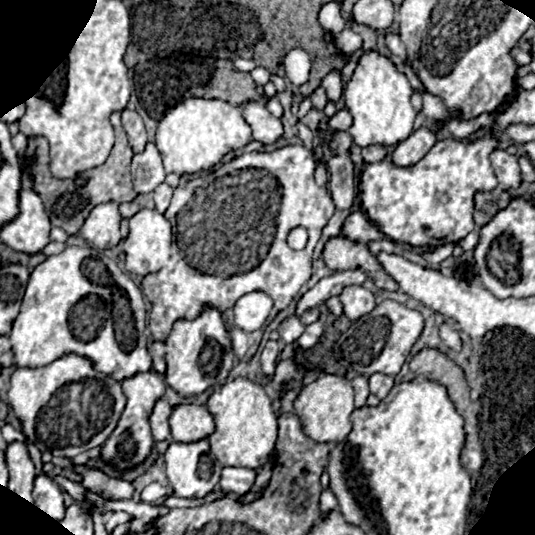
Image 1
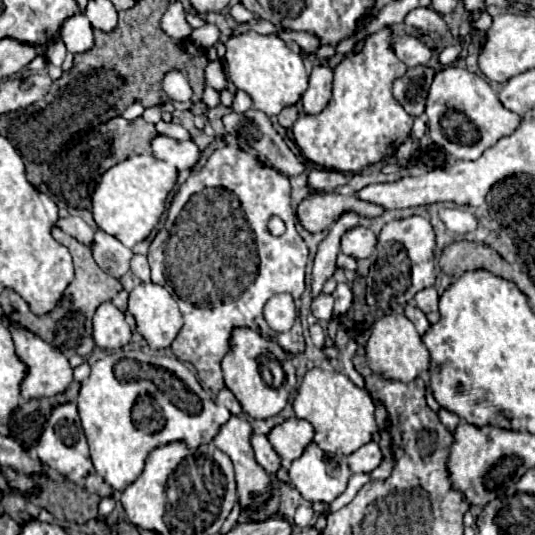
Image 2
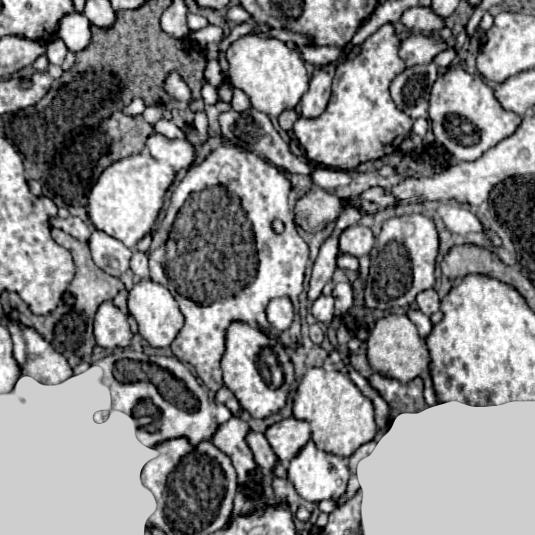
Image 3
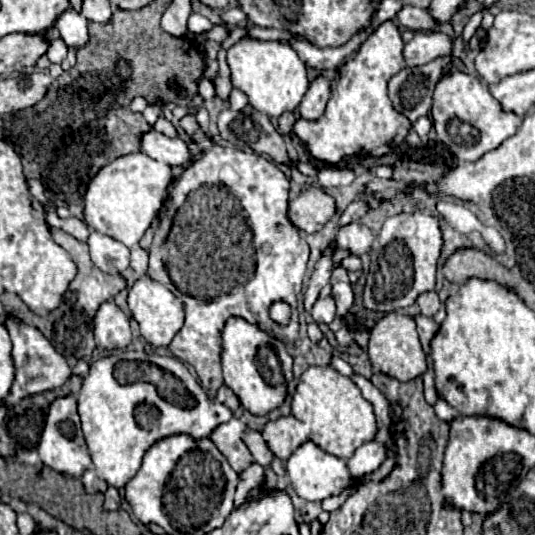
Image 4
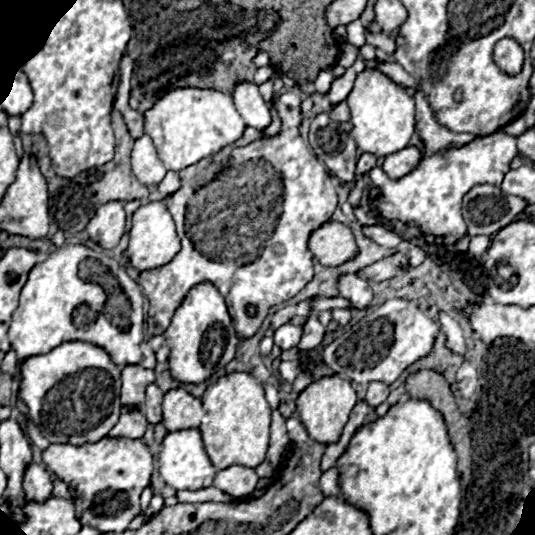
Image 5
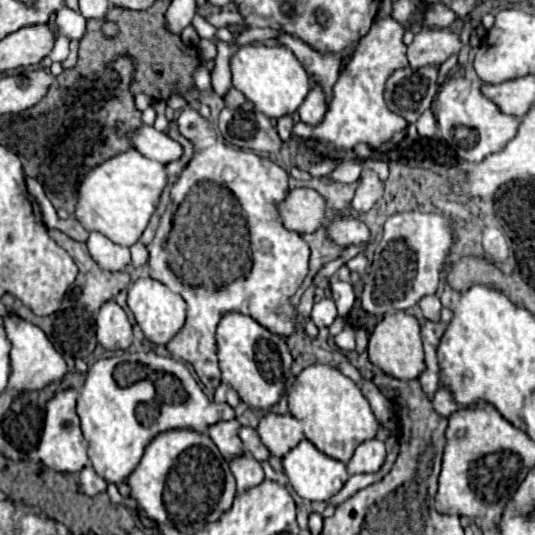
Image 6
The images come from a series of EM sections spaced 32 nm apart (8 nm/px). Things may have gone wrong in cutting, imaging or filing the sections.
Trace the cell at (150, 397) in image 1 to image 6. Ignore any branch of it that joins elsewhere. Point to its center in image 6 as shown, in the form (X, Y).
(225, 435)

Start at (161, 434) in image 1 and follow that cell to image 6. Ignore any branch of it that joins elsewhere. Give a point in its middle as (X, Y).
(250, 439)

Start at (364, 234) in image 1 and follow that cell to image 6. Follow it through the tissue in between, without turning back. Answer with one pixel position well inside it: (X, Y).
(349, 172)

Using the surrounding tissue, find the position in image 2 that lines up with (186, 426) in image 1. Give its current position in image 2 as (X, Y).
(292, 444)

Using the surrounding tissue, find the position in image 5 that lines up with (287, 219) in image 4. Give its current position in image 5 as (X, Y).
(312, 240)

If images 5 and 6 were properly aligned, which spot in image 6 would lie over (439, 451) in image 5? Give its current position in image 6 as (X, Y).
(514, 316)

